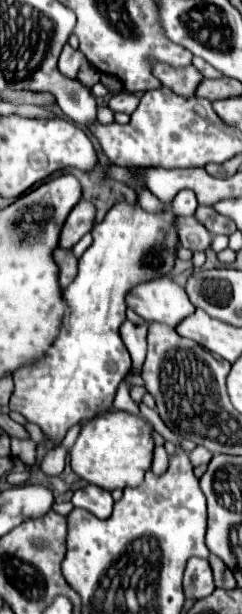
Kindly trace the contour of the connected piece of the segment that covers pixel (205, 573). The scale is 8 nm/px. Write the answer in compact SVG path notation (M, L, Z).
M190 558L186 572L184 572L184 594L186 598L206 598L214 592L214 580L212 580L212 568L208 560L202 558Z

